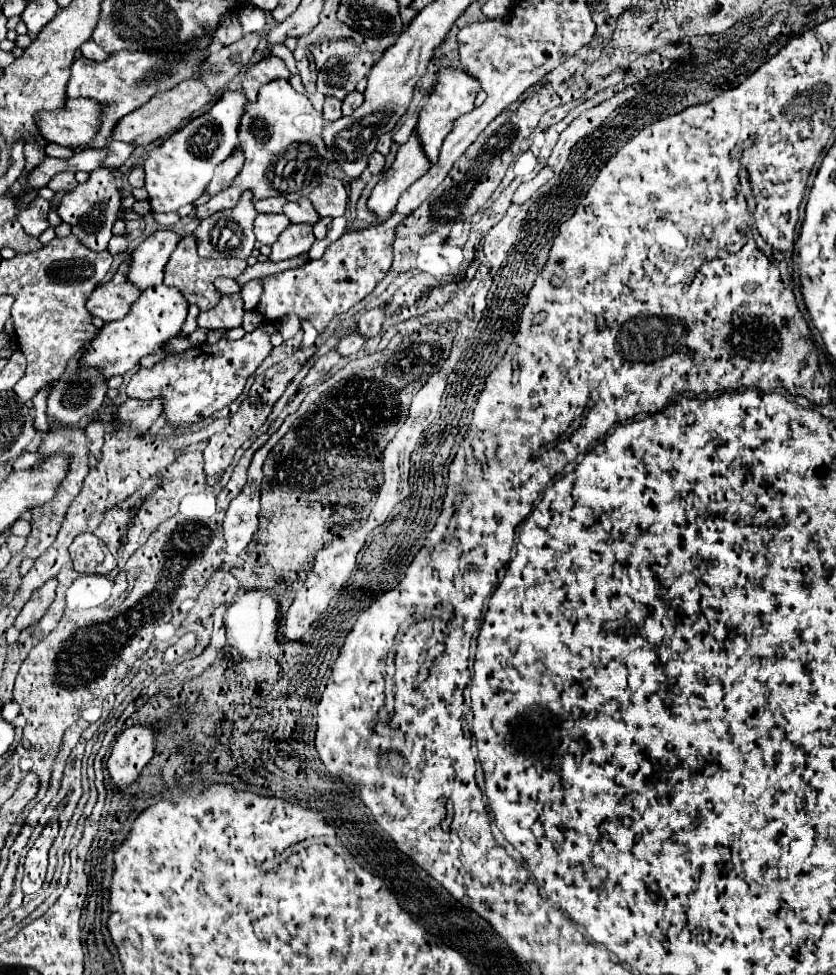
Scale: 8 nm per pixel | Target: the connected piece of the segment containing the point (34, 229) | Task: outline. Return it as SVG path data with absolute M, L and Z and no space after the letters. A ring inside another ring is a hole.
M36 197L30 203L30 207L18 215L18 221L22 223L22 227L24 227L24 231L28 235L40 237L40 233L44 229L48 229L48 219L46 219L48 209L50 209L50 203L46 199L42 199L42 197Z

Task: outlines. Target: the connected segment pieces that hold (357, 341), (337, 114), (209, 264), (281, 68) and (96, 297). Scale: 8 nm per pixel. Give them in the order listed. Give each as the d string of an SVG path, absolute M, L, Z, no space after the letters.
M352 333L352 335L344 337L344 339L340 339L336 351L338 351L342 357L346 357L346 355L354 355L354 353L358 353L358 351L362 349L364 341L366 341L364 337L360 337L358 333Z
M326 97L326 103L324 103L324 111L322 111L322 113L324 113L324 121L326 121L326 123L332 123L334 119L340 119L340 117L342 117L340 101Z
M186 235L176 251L172 253L168 265L166 265L166 273L164 273L164 285L168 287L178 287L178 291L182 291L184 299L190 303L190 305L198 305L200 311L210 311L214 309L218 303L220 303L220 293L216 291L214 287L214 279L216 277L232 277L236 279L244 269L246 269L246 261L242 259L204 259L198 255L198 245L196 245L196 235Z
M280 57L262 59L246 69L244 79L244 95L248 101L254 101L258 97L258 91L262 85L274 81L274 79L290 79L290 71L286 69L284 61Z
M126 257L124 263L120 263L118 271L108 283L102 283L94 289L90 295L86 307L94 317L100 317L104 323L124 319L130 313L130 307L138 301L140 291L128 281L132 257Z

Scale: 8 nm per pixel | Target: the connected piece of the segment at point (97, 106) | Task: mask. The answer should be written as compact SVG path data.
M68 99L66 107L62 111L52 113L40 113L38 115L38 127L46 141L58 143L64 147L82 147L96 139L98 127L102 127L102 103L94 103L94 99Z

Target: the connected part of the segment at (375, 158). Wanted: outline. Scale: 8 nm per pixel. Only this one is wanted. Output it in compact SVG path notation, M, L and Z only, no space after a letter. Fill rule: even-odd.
M374 151L374 153L370 155L368 169L370 169L370 173L372 173L372 175L382 173L382 169L384 169L384 155L382 155L382 153L378 153L378 151Z

